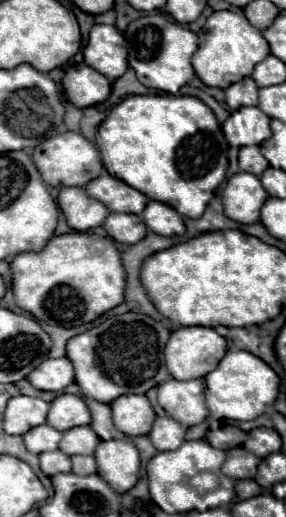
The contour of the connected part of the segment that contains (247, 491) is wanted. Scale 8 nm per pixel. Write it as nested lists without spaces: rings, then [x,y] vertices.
[[[251,479],[251,481],[237,481],[235,483],[235,493],[239,499],[247,499],[247,497],[255,497],[259,493],[263,493],[263,489]]]

